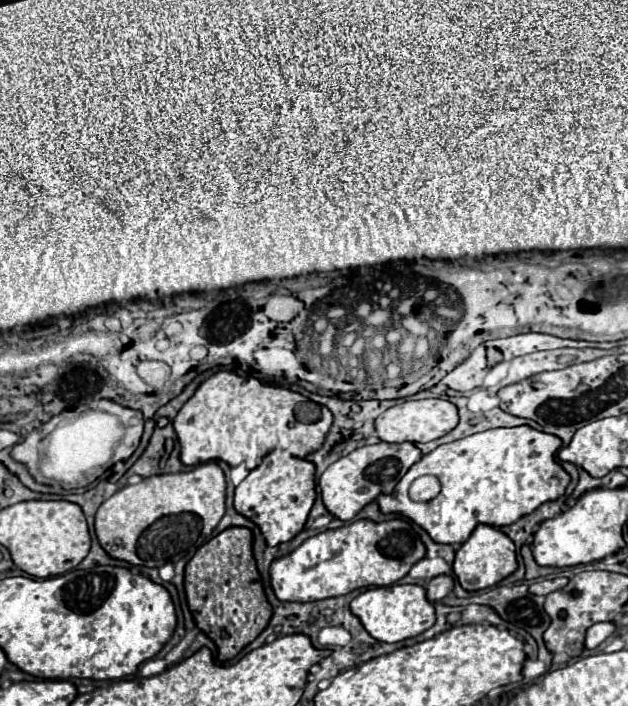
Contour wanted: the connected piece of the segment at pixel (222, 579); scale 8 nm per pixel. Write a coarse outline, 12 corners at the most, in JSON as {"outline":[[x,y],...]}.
{"outline":[[252,532],[186,564],[186,600],[226,660],[270,622]]}

